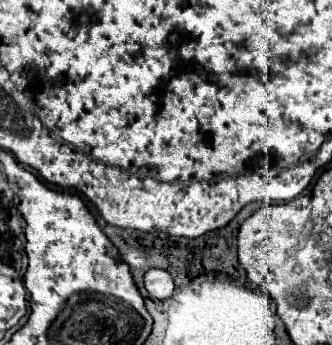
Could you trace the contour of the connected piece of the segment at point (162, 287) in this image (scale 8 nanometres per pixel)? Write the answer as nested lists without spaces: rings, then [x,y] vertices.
[[[153,268],[145,274],[145,288],[149,292],[151,298],[157,298],[157,300],[167,300],[171,298],[173,294],[173,278],[169,276],[167,270],[159,270],[159,268]]]

